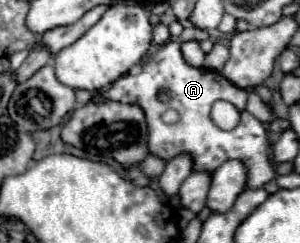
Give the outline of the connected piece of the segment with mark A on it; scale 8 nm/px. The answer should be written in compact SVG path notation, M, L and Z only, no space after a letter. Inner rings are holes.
M168 41L166 45L162 45L162 49L156 53L156 55L152 55L152 59L148 61L148 63L144 63L142 65L142 69L138 71L138 73L134 73L134 75L122 75L116 83L112 83L110 85L110 89L104 93L104 97L98 97L96 101L106 101L106 99L114 99L114 101L120 101L120 103L138 103L138 105L142 105L142 109L146 111L146 121L148 121L148 147L150 147L150 153L152 155L158 155L158 157L162 157L162 159L172 159L176 153L192 153L192 159L194 159L194 171L208 171L208 173L214 173L224 161L228 161L228 159L240 159L240 161L244 161L244 165L248 167L248 187L252 187L252 189L258 189L258 187L262 187L262 185L266 185L272 177L274 177L274 171L272 171L272 167L270 167L270 161L268 161L268 135L266 135L266 129L264 129L264 125L254 117L254 115L250 115L246 109L242 109L242 107L246 107L246 99L248 99L248 91L244 91L244 89L236 89L230 81L224 81L224 77L220 75L220 73L216 73L216 71L206 71L206 69L196 69L196 67L192 67L192 65L188 65L184 59L182 59L182 51L180 51L180 43L176 43L176 41ZM162 89L166 89L166 91L170 91L172 93L172 97L170 97L170 101L166 101L166 103L162 103L162 101L158 101L158 91L162 91ZM216 99L224 99L224 101L230 101L230 103L234 103L236 107L240 107L242 109L242 119L240 119L240 123L238 123L238 127L236 129L232 129L232 131L222 131L222 129L218 129L216 125L214 125L214 121L210 119L210 109L212 109L212 103L216 101ZM168 109L174 109L174 111L178 111L178 115L180 115L180 119L178 119L178 123L174 123L174 125L168 125L168 123L164 123L162 121L162 113L164 111L168 111Z

